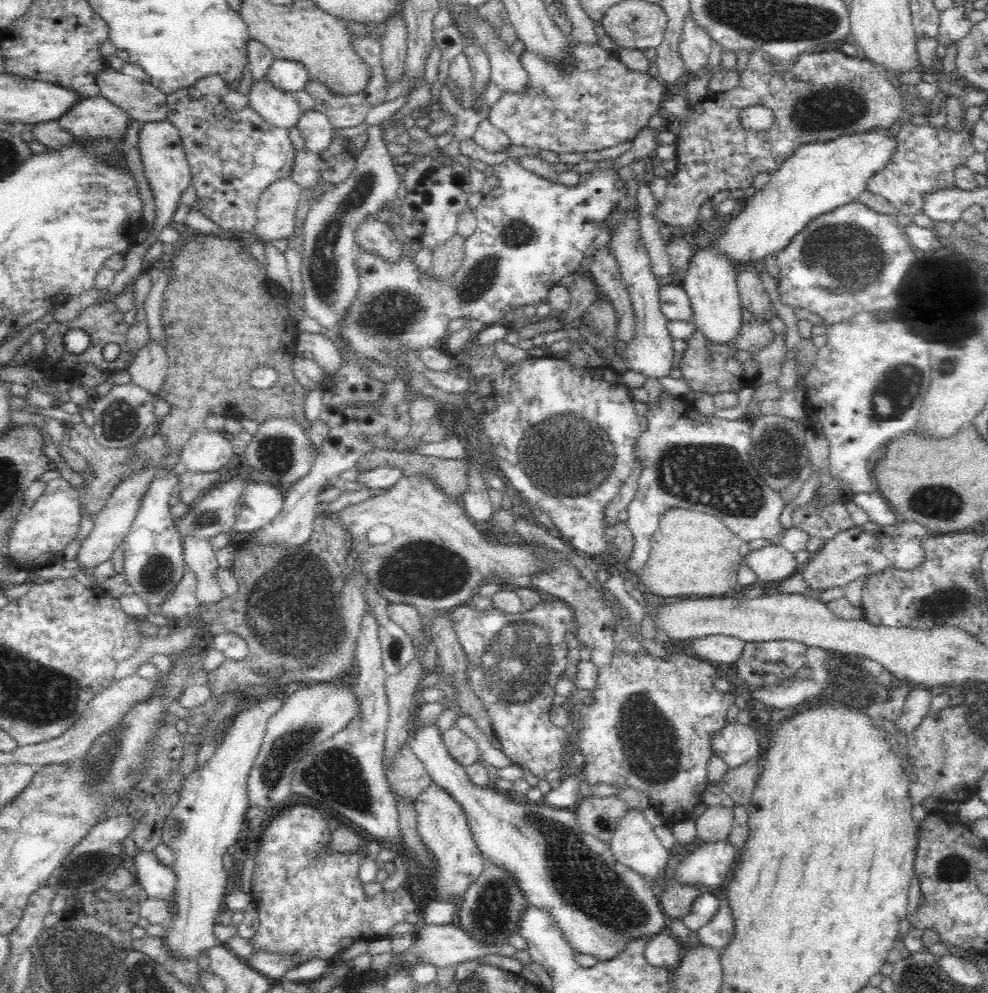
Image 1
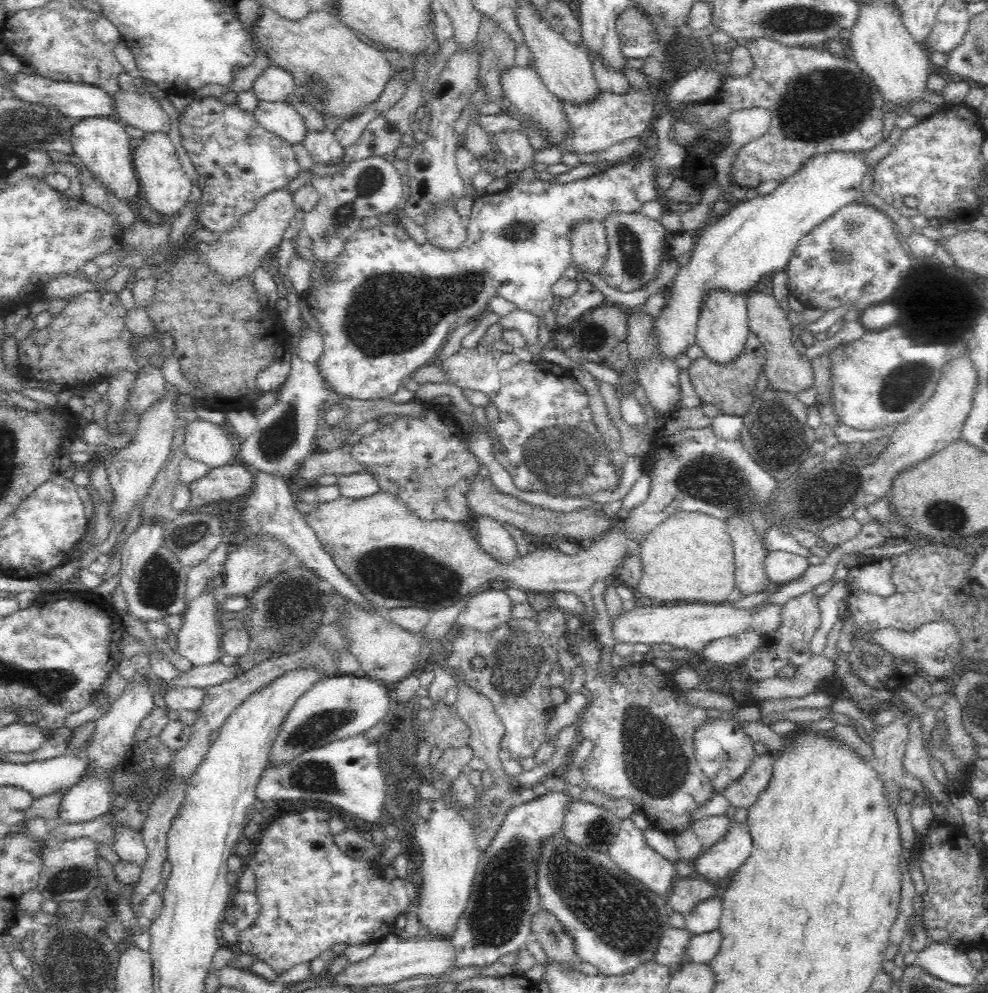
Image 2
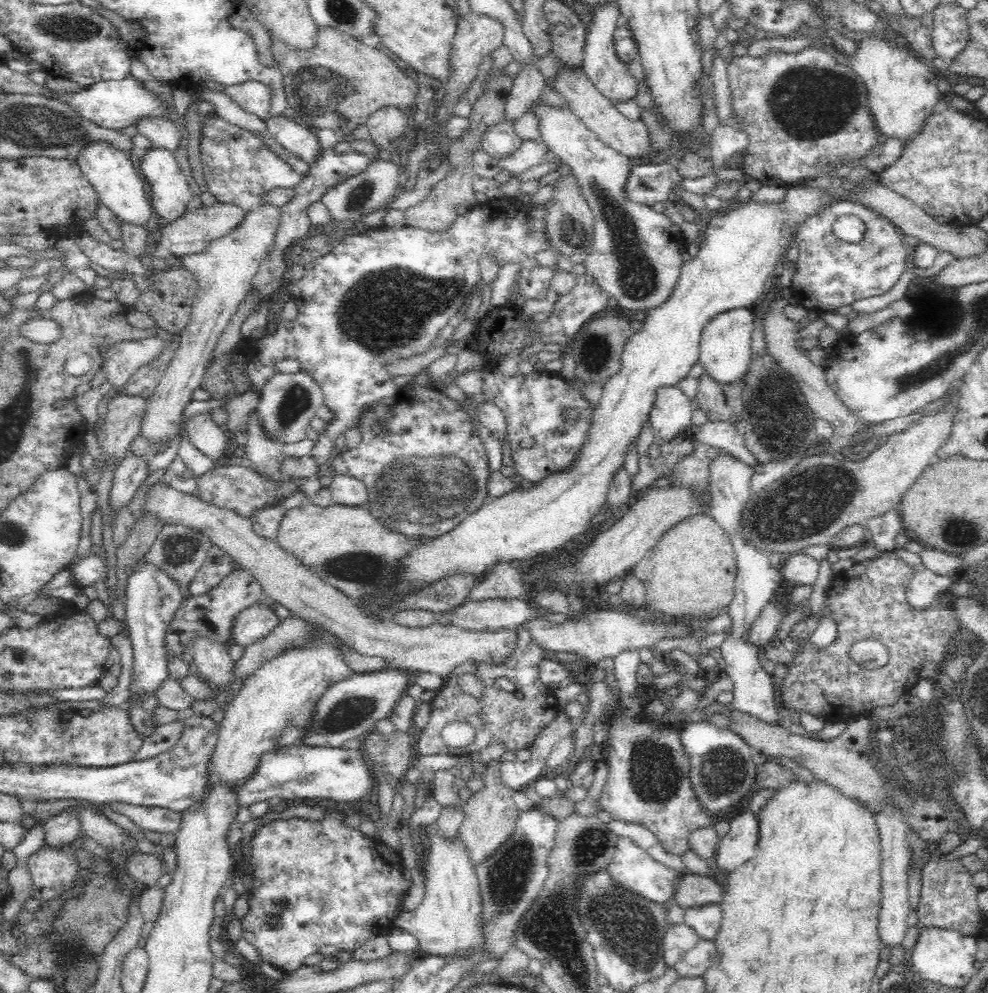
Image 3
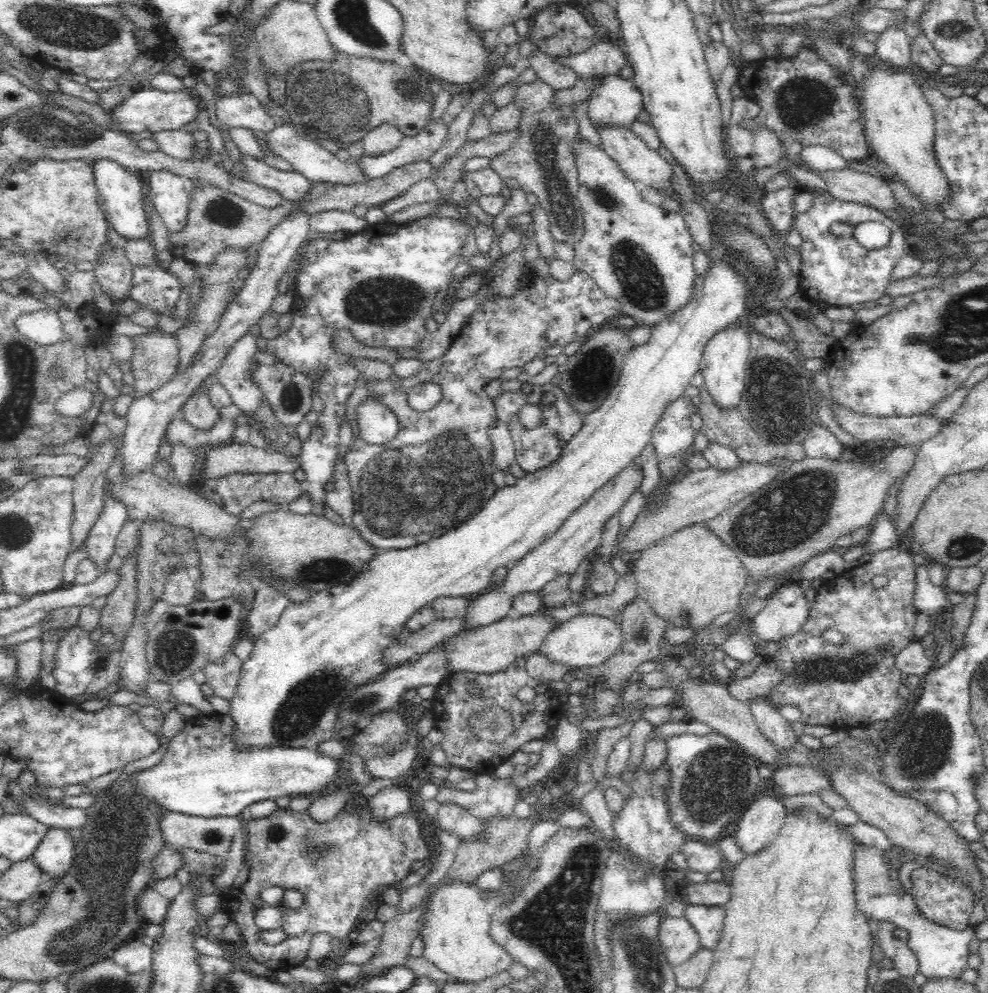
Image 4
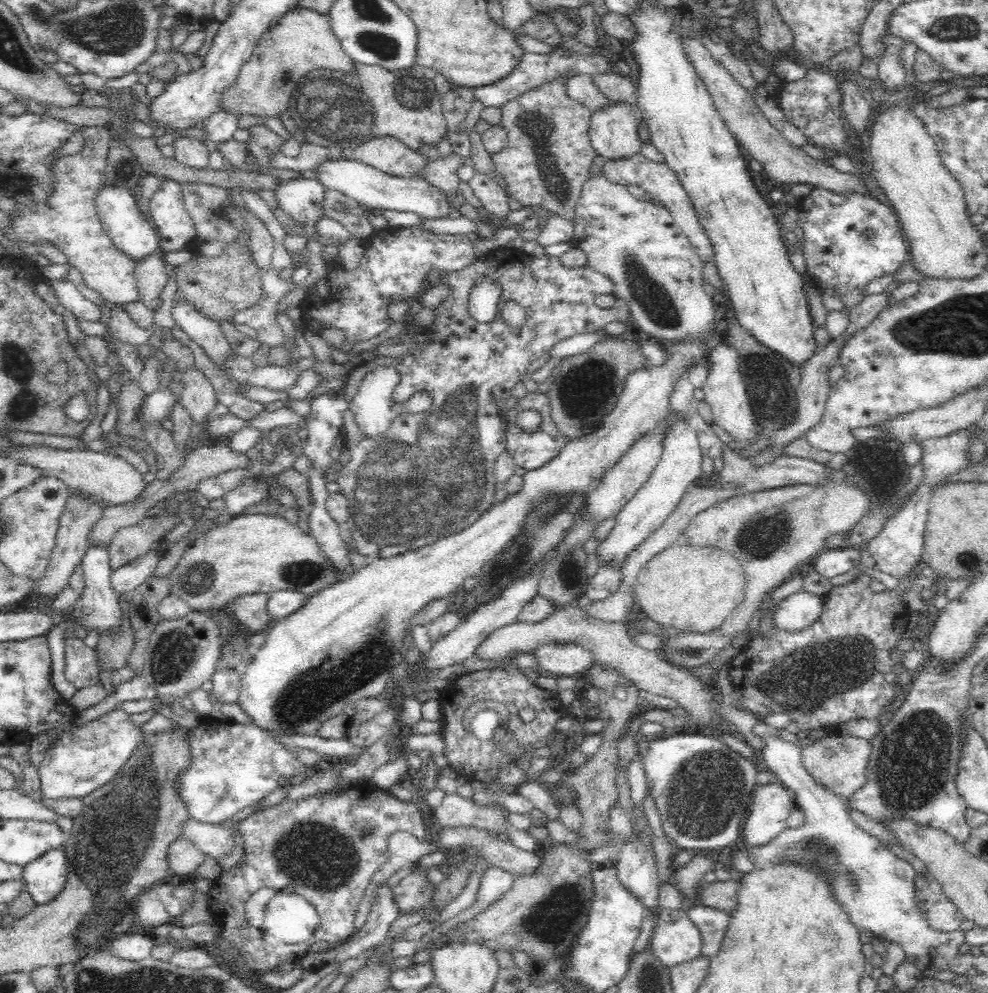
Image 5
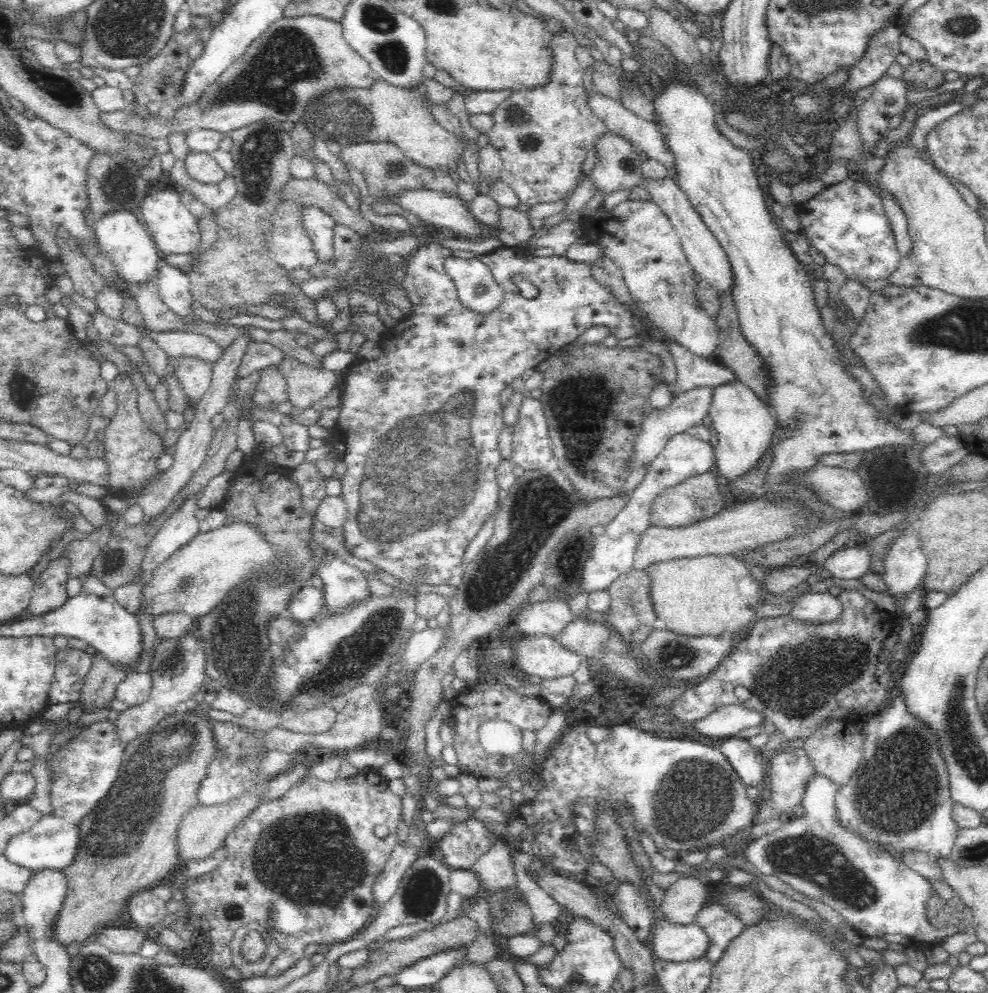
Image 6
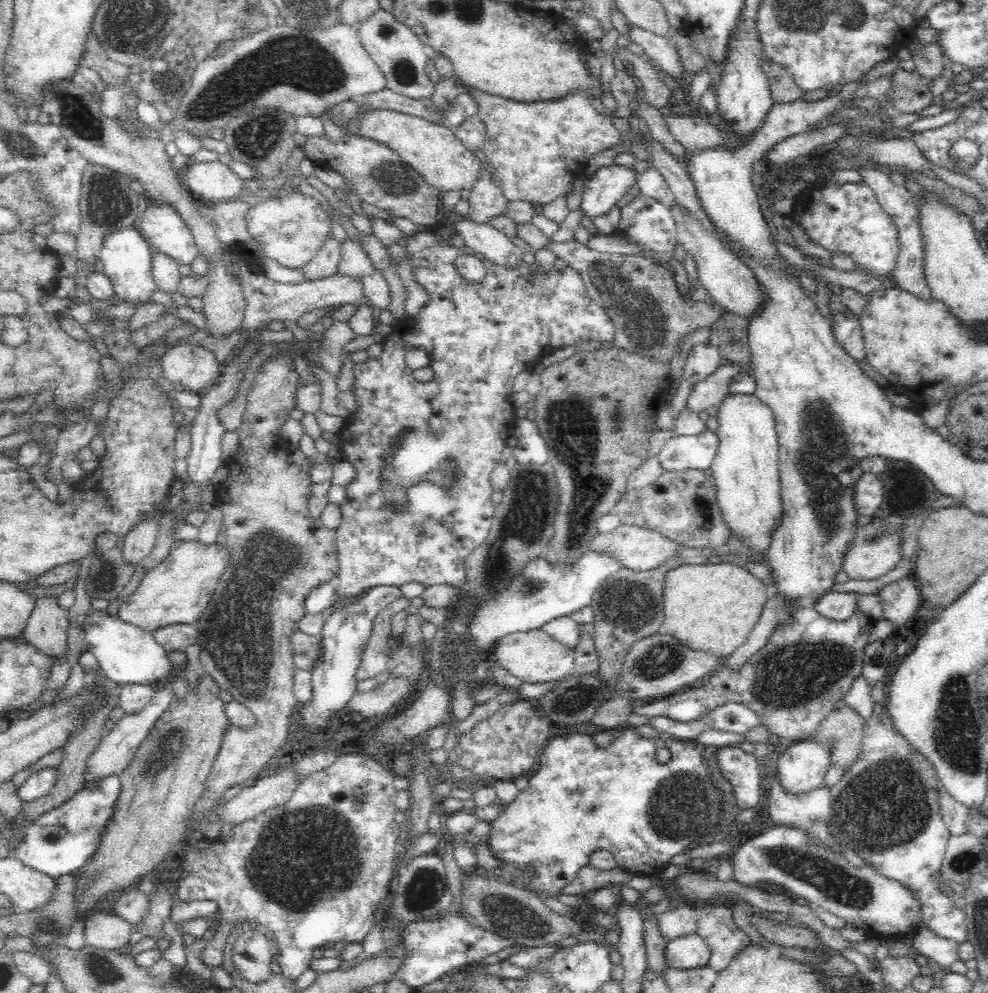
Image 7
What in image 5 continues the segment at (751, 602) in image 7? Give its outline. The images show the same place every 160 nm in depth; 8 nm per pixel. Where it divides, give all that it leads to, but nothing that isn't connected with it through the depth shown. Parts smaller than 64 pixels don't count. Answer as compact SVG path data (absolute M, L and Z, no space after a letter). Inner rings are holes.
M675 544L672 546L662 550L657 555L654 555L652 560L649 560L639 571L635 578L634 584L634 594L636 604L640 607L643 614L648 618L652 619L654 622L657 622L659 626L662 626L666 629L680 630L680 631L690 631L690 632L699 632L699 633L707 633L711 630L717 629L723 622L726 620L726 617L729 614L732 614L742 602L744 602L744 598L746 598L746 573L743 566L727 552L720 550L720 548L708 547L708 548L694 548L694 546L688 546L688 544L684 544L682 548L678 548Z

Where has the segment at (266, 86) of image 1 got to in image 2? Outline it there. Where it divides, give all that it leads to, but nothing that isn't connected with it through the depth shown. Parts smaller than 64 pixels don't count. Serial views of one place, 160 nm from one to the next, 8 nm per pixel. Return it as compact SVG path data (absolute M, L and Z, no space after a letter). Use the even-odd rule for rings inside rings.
M260 100L252 112L266 130L278 135L292 146L304 140L306 125L290 102Z

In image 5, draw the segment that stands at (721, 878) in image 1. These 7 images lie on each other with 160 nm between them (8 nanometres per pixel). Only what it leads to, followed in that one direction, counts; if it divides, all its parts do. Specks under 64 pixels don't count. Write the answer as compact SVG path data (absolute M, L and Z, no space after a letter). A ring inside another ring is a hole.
M769 783L767 785L758 785L754 789L751 806L748 809L746 823L743 826L741 845L761 845L766 841L772 840L778 833L781 833L787 827L786 819L792 812L794 806L794 795L784 785L779 783Z

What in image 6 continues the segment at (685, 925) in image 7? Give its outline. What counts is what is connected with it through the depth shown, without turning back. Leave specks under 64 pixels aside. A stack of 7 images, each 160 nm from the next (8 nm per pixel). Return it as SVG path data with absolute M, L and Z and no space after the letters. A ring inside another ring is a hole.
M689 875L680 877L664 892L664 898L659 907L664 915L664 921L678 925L695 923L695 917L710 893L709 884L703 884Z

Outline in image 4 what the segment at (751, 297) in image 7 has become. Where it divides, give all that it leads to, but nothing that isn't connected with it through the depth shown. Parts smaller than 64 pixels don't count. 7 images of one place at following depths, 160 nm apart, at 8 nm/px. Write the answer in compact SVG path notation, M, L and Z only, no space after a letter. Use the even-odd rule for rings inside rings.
M598 126L596 131L599 134L601 146L610 158L617 162L617 166L622 169L626 178L632 180L635 184L644 184L647 187L655 188L664 195L673 190L671 185L672 167L670 163L664 160L655 149L650 149L648 145L630 128L618 126Z

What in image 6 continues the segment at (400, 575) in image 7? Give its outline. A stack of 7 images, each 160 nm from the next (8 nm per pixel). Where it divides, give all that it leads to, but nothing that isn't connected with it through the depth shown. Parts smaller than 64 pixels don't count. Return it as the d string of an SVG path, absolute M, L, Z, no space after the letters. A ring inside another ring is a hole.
M426 237L426 240L422 239L422 242L419 242L412 254L405 257L401 279L402 286L413 306L411 314L395 326L385 328L379 340L381 351L374 360L359 359L345 372L345 381L340 386L343 392L342 410L340 410L337 423L333 426L328 439L328 445L334 448L338 459L344 461L348 468L348 472L341 478L342 493L340 495L348 512L346 522L340 528L344 548L350 552L351 556L356 556L360 560L368 560L376 570L380 570L380 572L384 572L384 574L400 580L400 582L411 583L412 585L458 586L464 576L464 554L466 554L470 542L476 538L478 532L484 528L484 524L497 512L500 488L495 476L496 469L503 460L499 452L498 437L505 425L503 420L505 410L502 408L502 402L500 402L501 393L512 387L517 379L522 379L522 374L526 370L531 368L535 370L541 362L557 353L565 344L572 342L592 326L606 326L609 334L615 336L616 340L636 336L631 314L605 288L594 282L594 279L590 276L591 264L576 262L565 256L535 256L533 251L520 246L496 248L490 253L484 254L482 260L486 264L490 264L489 269L503 295L501 301L490 312L478 313L461 303L454 281L450 278L447 270L444 269L444 260L448 256L472 256L472 251L466 252L466 250L448 248L448 246L442 246L442 242L430 240ZM514 276L522 276L522 280L528 280L534 288L538 288L538 295L529 299L522 296L520 288L512 280Z

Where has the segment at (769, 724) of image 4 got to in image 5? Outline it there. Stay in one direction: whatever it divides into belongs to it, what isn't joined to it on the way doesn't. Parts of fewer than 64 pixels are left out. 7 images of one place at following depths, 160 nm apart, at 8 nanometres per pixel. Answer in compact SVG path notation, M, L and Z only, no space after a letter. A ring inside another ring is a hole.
M759 720L752 729L753 739L763 740L759 748L759 756L766 770L774 772L780 782L794 795L794 805L804 812L804 822L798 828L786 827L784 831L778 833L772 840L766 841L761 845L741 845L746 850L748 861L762 870L769 865L798 865L806 867L810 871L816 871L820 877L826 879L826 885L830 889L830 899L836 901L842 913L846 914L848 921L854 927L866 929L876 935L876 937L889 940L891 943L898 943L903 948L907 957L914 957L916 968L923 974L930 972L929 964L932 963L932 952L938 944L950 944L952 952L950 956L956 956L958 946L964 942L964 931L956 930L953 932L938 932L926 925L919 910L917 900L917 876L912 864L906 860L900 860L887 845L876 837L869 835L860 829L848 815L846 810L845 798L830 791L822 783L818 783L814 777L804 768L801 761L801 748L790 741L786 741L778 735L780 729L776 729Z

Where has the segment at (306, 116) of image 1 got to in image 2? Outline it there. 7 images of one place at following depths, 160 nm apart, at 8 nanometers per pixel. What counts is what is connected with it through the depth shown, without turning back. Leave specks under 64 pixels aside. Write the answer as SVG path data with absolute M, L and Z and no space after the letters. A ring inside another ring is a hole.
M306 128L302 146L306 147L313 162L318 164L338 162L344 154L344 147L337 141L335 134L327 128L322 128L322 130Z

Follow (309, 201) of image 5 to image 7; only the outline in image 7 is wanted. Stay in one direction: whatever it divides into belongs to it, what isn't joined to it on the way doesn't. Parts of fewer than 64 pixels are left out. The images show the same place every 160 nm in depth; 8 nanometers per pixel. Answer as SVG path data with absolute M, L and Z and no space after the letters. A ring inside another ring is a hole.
M335 237L330 238L306 266L301 268L301 280L310 282L322 280L338 273L338 266L342 260L340 243Z

